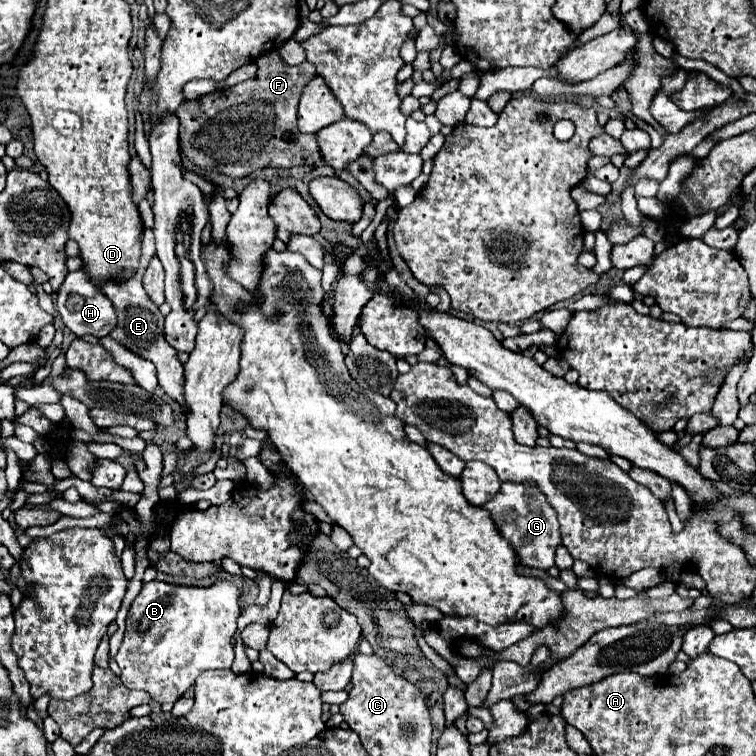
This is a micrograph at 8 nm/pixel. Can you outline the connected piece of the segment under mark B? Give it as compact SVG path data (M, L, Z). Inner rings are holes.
M217 578L211 586L179 586L161 580L145 582L137 598L127 612L127 630L121 648L115 656L121 668L121 682L131 690L145 690L151 700L159 704L175 704L195 682L195 678L205 670L231 668L233 646L231 638L237 632L239 608L239 588L233 580Z

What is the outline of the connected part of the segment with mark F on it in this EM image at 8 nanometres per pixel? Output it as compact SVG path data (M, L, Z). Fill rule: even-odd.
M277 50L261 54L255 64L255 78L197 100L187 100L177 108L177 118L181 122L179 150L193 168L245 178L267 166L317 166L321 162L315 134L301 134L297 130L299 96L305 82L317 74L315 66L309 62L289 66Z

